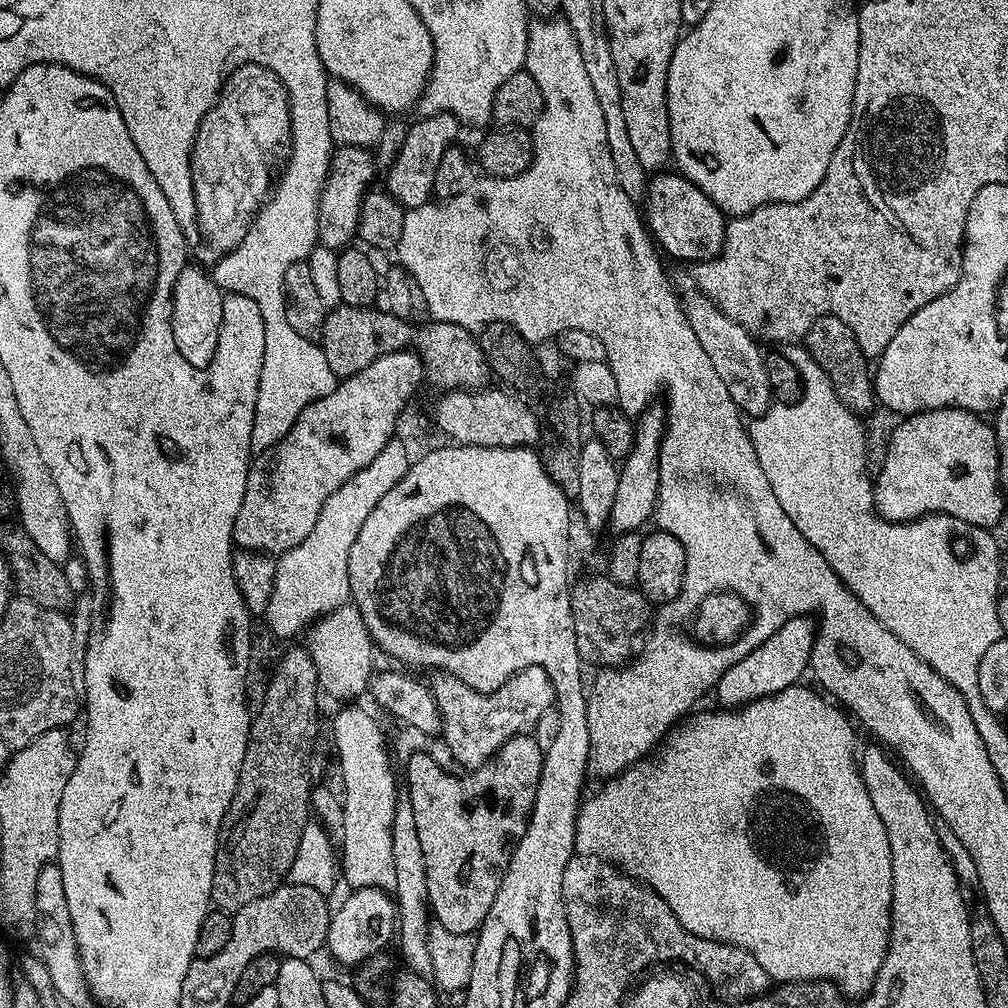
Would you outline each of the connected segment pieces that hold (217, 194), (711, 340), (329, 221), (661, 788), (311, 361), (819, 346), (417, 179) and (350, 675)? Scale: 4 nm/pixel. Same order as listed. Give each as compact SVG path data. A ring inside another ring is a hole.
M247 62L233 69L220 97L203 116L191 150L191 182L194 186L196 228L199 239L216 256L232 252L246 236L255 216L271 195L274 184L272 158L287 155L291 147L292 115L285 84L268 67Z
M687 287L679 289L680 306L684 309L686 318L690 322L690 330L694 330L694 334L698 338L702 350L706 350L714 370L718 370L718 378L722 378L722 383L726 385L730 398L734 398L734 402L745 417L764 416L768 413L774 397L770 382L766 378L765 353L760 352L761 345L746 329L738 326L738 322L734 322L721 308L714 306L714 302L709 296L703 296L699 288Z
M337 147L328 167L328 177L318 206L318 240L325 248L343 249L353 243L360 204L376 176L376 160L367 147Z
M804 687L787 688L773 696L745 704L743 708L715 710L716 712L697 711L689 715L659 745L655 754L611 777L610 782L601 783L604 785L600 792L594 793L592 800L585 799L581 803L580 812L576 816L576 852L581 856L602 858L609 864L616 865L624 875L639 880L645 888L656 892L658 898L662 898L662 902L670 906L674 918L678 918L678 922L682 922L682 926L690 930L690 934L716 940L719 944L736 944L754 954L754 959L762 965L762 970L766 970L769 981L832 981L845 997L863 998L874 986L874 978L878 978L878 970L886 958L890 942L890 838L886 838L886 826L882 826L882 818L878 818L878 810L874 810L874 802L870 802L870 794L866 794L866 786L860 777L853 721L815 687Z
M280 308L268 312L266 326L266 354L262 358L262 378L258 386L258 402L254 410L254 430L250 434L253 453L264 452L274 446L294 426L298 414L318 398L337 391L338 377L330 370L326 354L316 340L302 338L280 316Z
M837 316L818 317L810 326L806 347L812 360L818 362L818 366L822 366L822 370L830 378L838 398L850 411L865 414L864 412L870 411L872 407L877 407L874 376L870 371L869 361L858 346L850 326L846 326L846 322L842 322Z
M439 112L433 116L421 115L419 119L417 124L409 126L408 133L388 168L386 191L405 210L417 208L433 199L432 187L438 174L438 166L442 162L442 154L446 154L446 150L457 143L456 135L462 131L460 121L454 118L452 112Z
M349 602L333 612L327 612L307 629L308 641L306 647L311 654L315 664L316 678L319 687L326 693L338 700L352 700L358 697L363 691L367 691L371 677L374 672L372 668L372 654L376 652L370 634L366 630L366 622L362 622L362 614L356 609L356 605Z

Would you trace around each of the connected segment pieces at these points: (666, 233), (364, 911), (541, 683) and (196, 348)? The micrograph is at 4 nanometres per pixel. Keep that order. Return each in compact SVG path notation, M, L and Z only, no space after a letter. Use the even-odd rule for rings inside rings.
M661 170L648 181L648 190L642 201L643 207L648 207L646 227L665 257L673 256L676 260L687 262L712 260L724 248L725 213L679 171L668 171Z
M353 888L347 893L349 896L341 902L340 905L335 905L332 912L332 921L328 927L328 938L326 941L326 952L329 952L334 959L340 964L349 964L355 966L360 964L366 958L376 956L378 953L385 951L389 946L388 943L393 943L394 933L398 928L396 918L396 906L393 897L382 888Z
M538 666L514 674L493 692L474 690L449 672L436 672L433 677L430 687L438 702L442 741L464 770L482 766L511 736L527 733L556 700L546 670Z
M187 264L175 279L172 291L171 332L179 354L195 369L205 369L216 353L221 328L223 291L213 282L211 275Z

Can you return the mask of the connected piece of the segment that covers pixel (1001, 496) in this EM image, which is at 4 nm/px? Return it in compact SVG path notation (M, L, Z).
M935 408L929 412L915 412L912 416L905 416L899 422L900 425L892 432L892 437L888 440L888 449L884 452L884 465L880 468L880 473L874 476L874 491L876 493L876 510L881 517L893 522L907 522L909 520L919 520L921 516L929 514L943 514L953 516L962 522L970 522L979 528L989 530L995 529L995 524L1004 516L1005 493L1000 490L1000 459L998 458L998 446L996 445L996 429L991 423L988 424L983 415L967 412L961 408Z

